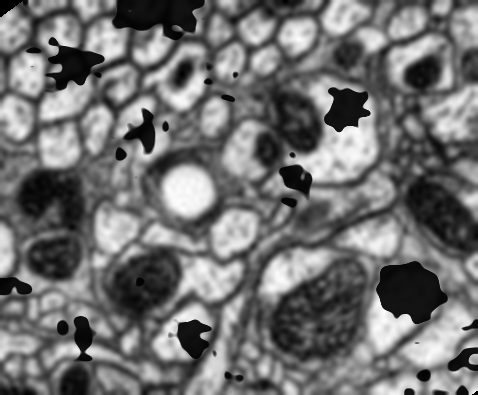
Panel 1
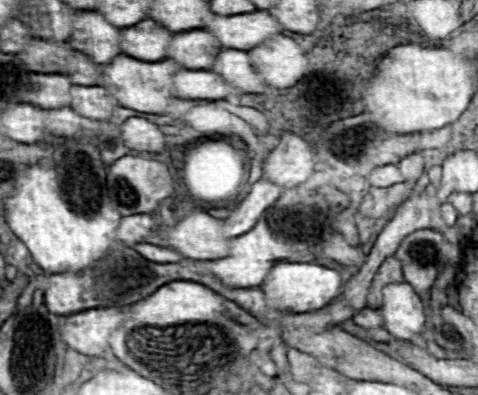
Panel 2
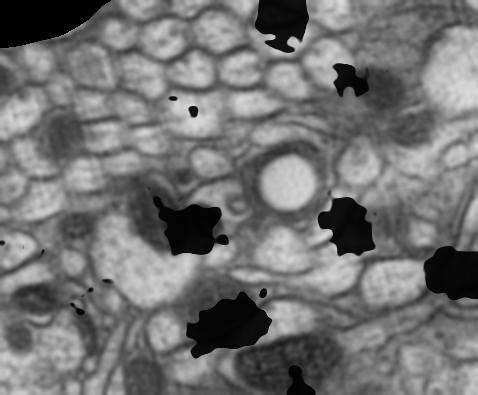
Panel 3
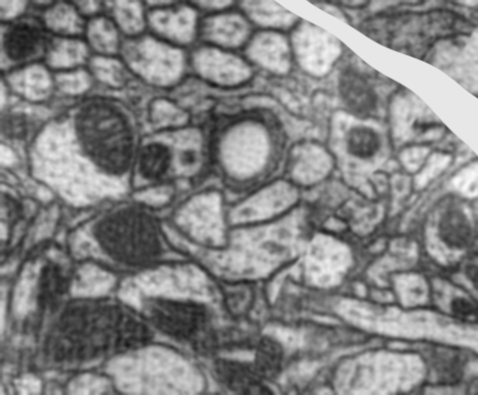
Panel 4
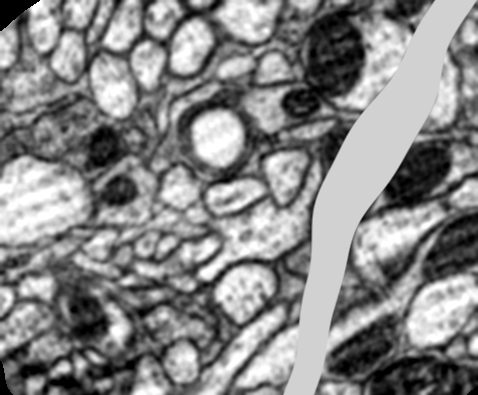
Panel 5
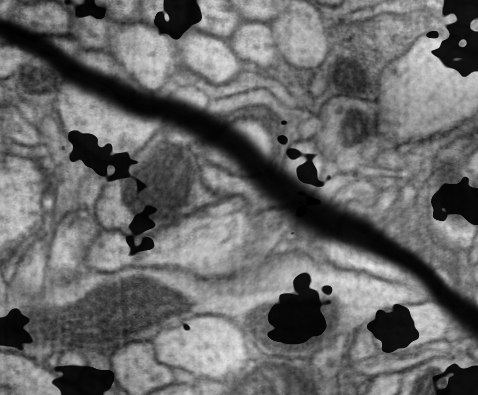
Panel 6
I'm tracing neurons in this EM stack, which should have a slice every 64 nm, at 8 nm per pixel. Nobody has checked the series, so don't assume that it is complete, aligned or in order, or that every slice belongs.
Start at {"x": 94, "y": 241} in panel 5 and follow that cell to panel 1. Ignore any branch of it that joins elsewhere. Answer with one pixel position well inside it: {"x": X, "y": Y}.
{"x": 50, "y": 301}

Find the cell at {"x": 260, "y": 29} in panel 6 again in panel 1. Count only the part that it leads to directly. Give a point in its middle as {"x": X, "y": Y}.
{"x": 95, "y": 125}

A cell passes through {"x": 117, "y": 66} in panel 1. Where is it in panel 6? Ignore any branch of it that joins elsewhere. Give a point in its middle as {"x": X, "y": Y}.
{"x": 210, "y": 13}

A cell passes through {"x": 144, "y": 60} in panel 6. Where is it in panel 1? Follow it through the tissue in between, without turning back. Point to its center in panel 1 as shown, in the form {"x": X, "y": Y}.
{"x": 181, "y": 82}

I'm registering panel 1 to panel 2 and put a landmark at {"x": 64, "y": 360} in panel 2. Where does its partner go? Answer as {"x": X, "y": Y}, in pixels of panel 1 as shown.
{"x": 419, "y": 239}

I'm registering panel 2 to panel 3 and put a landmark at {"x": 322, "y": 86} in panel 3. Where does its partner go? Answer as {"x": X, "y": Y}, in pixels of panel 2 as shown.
{"x": 264, "y": 82}

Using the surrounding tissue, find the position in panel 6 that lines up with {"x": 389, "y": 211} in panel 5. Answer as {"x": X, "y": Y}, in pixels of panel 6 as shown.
{"x": 197, "y": 217}

